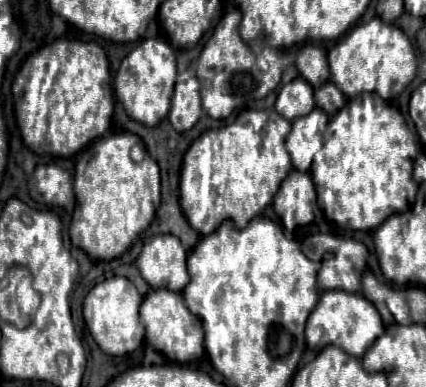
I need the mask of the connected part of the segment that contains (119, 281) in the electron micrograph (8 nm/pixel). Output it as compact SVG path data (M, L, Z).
M113 276L113 278L107 278L107 280L99 282L85 296L85 300L83 300L85 324L91 332L91 336L95 338L95 342L99 344L99 348L105 354L123 356L123 354L129 354L129 352L133 352L141 346L143 336L145 336L145 328L139 322L139 304L141 304L141 300L143 300L143 296L123 276Z

